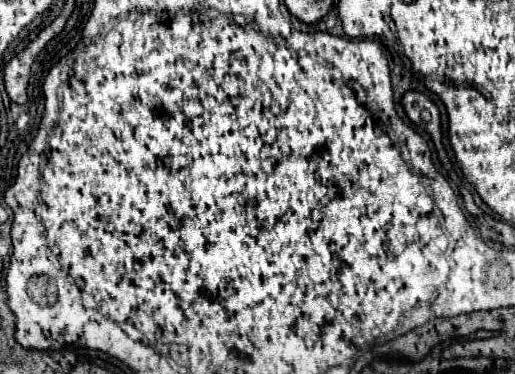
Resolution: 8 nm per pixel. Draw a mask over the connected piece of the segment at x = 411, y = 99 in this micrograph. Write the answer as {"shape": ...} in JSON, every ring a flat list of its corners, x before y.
{"shape":[[415,90,405,92,403,98,401,98,401,104,403,104,403,110,405,110,407,118,409,118,413,124,417,124,417,126,421,124,421,118,419,118,421,110,429,110,433,118,439,116,437,106,435,106,427,96,423,96,421,92,415,92]]}

